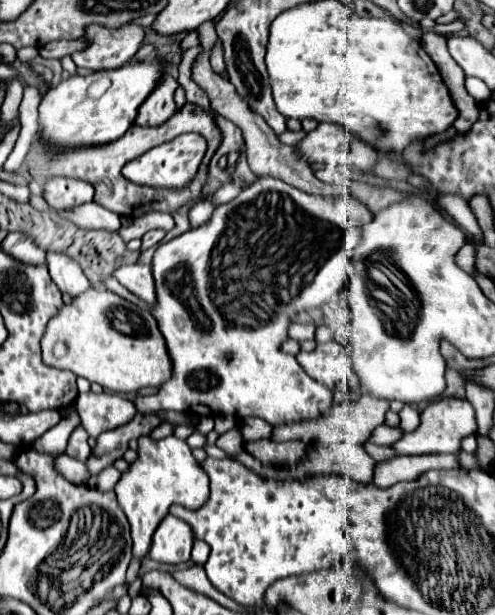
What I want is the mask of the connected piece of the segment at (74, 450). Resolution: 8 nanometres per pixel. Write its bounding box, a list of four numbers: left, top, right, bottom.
[65,425,91,463]

